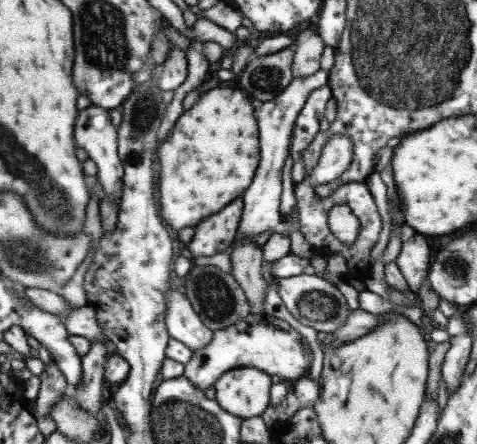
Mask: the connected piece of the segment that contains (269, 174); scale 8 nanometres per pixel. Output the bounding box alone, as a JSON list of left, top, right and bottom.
[236,69,329,239]

